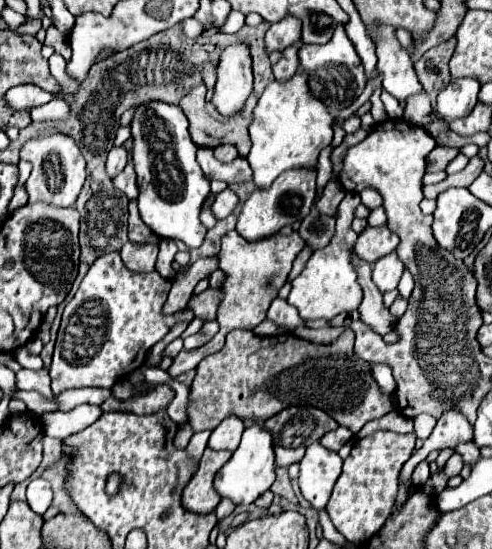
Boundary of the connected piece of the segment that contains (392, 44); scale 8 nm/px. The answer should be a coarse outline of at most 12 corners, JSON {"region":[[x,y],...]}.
{"region":[[368,29],[384,89],[400,103],[422,93],[394,29]]}

